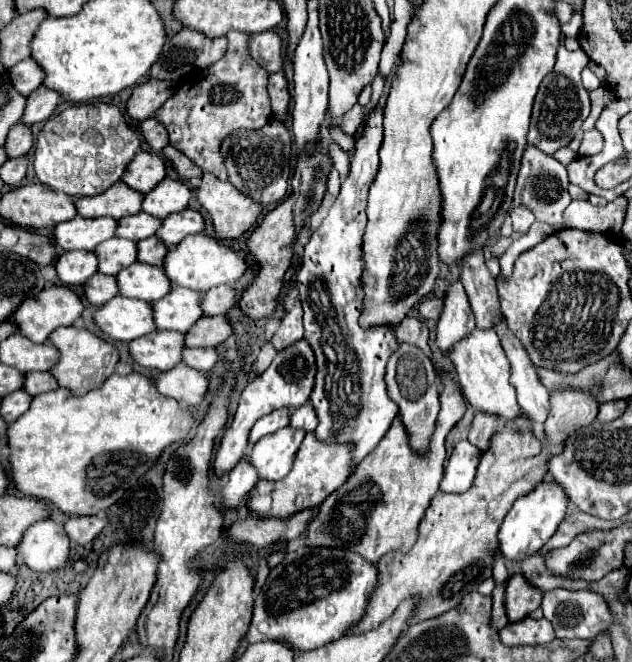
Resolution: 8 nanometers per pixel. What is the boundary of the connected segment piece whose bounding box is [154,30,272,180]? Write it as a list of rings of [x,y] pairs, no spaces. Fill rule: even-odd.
[[[230,32],[228,36],[228,50],[222,60],[212,64],[208,70],[196,70],[194,74],[186,76],[186,82],[182,82],[176,88],[176,94],[166,100],[160,110],[154,114],[168,130],[170,144],[176,146],[180,152],[184,152],[188,158],[194,160],[196,166],[200,166],[204,172],[212,172],[220,180],[228,180],[228,172],[224,170],[224,156],[220,154],[222,140],[236,128],[246,130],[258,130],[268,122],[272,116],[270,108],[270,96],[268,96],[268,72],[248,54],[248,34],[246,32]]]

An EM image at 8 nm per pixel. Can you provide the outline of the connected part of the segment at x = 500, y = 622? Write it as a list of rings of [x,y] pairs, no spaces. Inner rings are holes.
[[[498,584],[492,592],[494,596],[494,610],[492,610],[492,626],[496,630],[502,630],[506,624],[508,624],[508,616],[506,616],[506,610],[504,610],[504,584]]]

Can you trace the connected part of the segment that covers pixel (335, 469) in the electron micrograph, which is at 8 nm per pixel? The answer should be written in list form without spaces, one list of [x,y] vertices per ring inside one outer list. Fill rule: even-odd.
[[[308,432],[298,454],[294,460],[294,466],[290,474],[278,482],[260,480],[256,490],[250,494],[248,508],[264,518],[290,518],[292,514],[316,508],[328,494],[332,494],[336,488],[340,488],[346,478],[356,470],[356,462],[352,462],[352,446],[350,444],[338,444],[338,442],[320,442],[314,432]]]

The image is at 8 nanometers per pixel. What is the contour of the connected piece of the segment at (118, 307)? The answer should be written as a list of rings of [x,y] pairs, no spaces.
[[[114,296],[110,302],[100,306],[94,322],[110,340],[120,342],[130,342],[158,330],[152,320],[152,304],[124,296]]]

